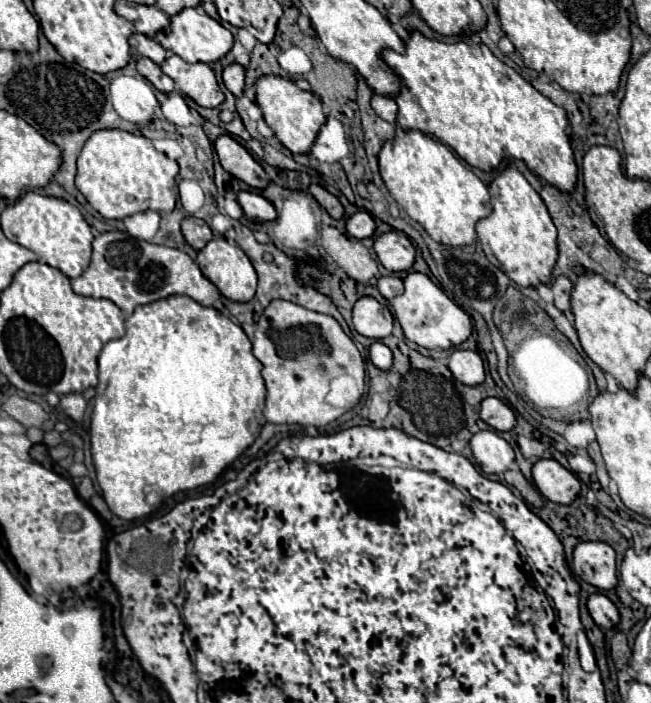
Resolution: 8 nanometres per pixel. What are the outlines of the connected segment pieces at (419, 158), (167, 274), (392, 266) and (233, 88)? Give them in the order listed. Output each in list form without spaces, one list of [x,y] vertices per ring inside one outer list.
[[[419,130],[399,132],[395,138],[383,142],[379,172],[393,200],[439,244],[473,244],[477,238],[475,224],[491,214],[487,186],[445,144]]]
[[[103,232],[93,240],[89,268],[73,280],[73,292],[89,298],[105,298],[117,304],[125,316],[141,304],[151,304],[167,296],[189,296],[203,306],[213,306],[221,292],[201,274],[199,266],[181,250],[135,240],[127,232]]]
[[[401,232],[381,234],[375,240],[373,250],[389,272],[409,272],[415,262],[415,246]]]
[[[229,64],[223,70],[223,84],[227,86],[227,90],[239,98],[243,94],[243,82],[245,82],[245,68],[239,64]]]

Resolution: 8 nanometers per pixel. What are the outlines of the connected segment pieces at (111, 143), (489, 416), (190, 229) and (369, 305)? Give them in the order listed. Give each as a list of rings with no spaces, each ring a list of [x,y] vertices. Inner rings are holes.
[[[97,130],[77,158],[75,184],[103,218],[123,220],[145,210],[171,212],[177,200],[177,174],[177,162],[157,152],[149,138],[123,130]]]
[[[485,398],[481,402],[481,420],[497,432],[509,432],[515,426],[513,410],[499,398]]]
[[[189,216],[181,222],[181,232],[183,232],[187,244],[195,250],[205,248],[205,244],[213,238],[211,228],[207,226],[207,222],[199,220],[199,218],[193,218],[193,216]]]
[[[365,296],[353,306],[353,326],[361,336],[383,340],[393,330],[393,316],[375,298]]]

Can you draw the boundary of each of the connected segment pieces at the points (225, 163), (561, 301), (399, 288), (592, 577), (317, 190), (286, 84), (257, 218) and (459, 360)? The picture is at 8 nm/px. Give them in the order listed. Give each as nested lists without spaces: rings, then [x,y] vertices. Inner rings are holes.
[[[223,134],[215,140],[215,150],[221,166],[235,178],[243,180],[247,186],[263,190],[269,184],[263,166],[229,134]]]
[[[557,276],[555,282],[551,284],[551,290],[555,296],[555,306],[567,314],[569,314],[569,302],[571,302],[571,288],[573,288],[573,284],[565,276]]]
[[[383,276],[383,278],[377,282],[377,290],[379,290],[379,294],[381,294],[383,298],[393,300],[395,296],[403,294],[403,282],[401,282],[401,278],[397,278],[397,276]]]
[[[581,542],[573,552],[573,570],[587,584],[599,590],[617,586],[615,550],[605,542]]]
[[[311,184],[309,186],[309,194],[319,202],[319,206],[323,210],[327,210],[327,214],[331,218],[335,218],[335,220],[343,218],[343,206],[341,206],[341,202],[333,194],[329,194],[325,188],[321,188],[319,184]]]
[[[261,76],[255,88],[257,88],[257,104],[263,110],[263,118],[267,126],[275,132],[279,142],[293,154],[309,154],[311,144],[315,142],[319,128],[323,126],[325,120],[321,100],[311,92],[303,92],[301,88],[297,88],[295,82],[281,76]]]
[[[239,192],[237,202],[241,204],[245,218],[251,222],[273,222],[277,218],[275,206],[257,192]]]
[[[455,350],[449,358],[449,370],[457,382],[467,386],[479,386],[485,380],[483,360],[473,350]]]

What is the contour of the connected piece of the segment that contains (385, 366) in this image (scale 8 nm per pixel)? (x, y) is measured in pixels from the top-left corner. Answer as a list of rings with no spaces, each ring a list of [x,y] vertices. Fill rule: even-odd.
[[[375,342],[375,344],[369,348],[369,358],[371,358],[371,362],[375,364],[375,368],[379,368],[379,370],[383,370],[383,372],[387,372],[387,370],[391,368],[391,364],[393,364],[393,354],[391,354],[391,350],[389,350],[385,344],[381,344],[381,342]]]

